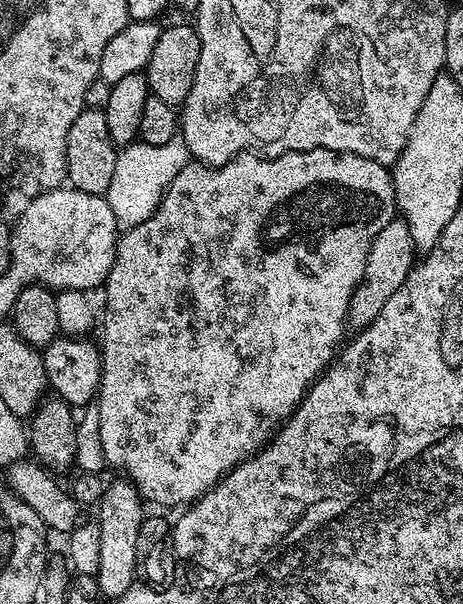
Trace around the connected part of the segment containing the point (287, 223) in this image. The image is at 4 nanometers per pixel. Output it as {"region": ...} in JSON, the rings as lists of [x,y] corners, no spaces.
{"region":[[[288,150],[284,154],[276,154],[273,156],[263,156],[258,152],[237,154],[235,158],[225,162],[223,166],[206,166],[202,162],[187,161],[178,175],[174,177],[169,188],[162,193],[156,212],[152,212],[152,216],[148,216],[148,220],[129,227],[119,237],[116,256],[112,264],[112,272],[108,272],[104,283],[104,291],[106,290],[106,311],[100,314],[100,326],[102,322],[102,338],[100,337],[102,379],[98,385],[96,405],[98,415],[100,416],[100,444],[104,448],[107,467],[113,468],[115,466],[116,469],[123,470],[126,473],[123,475],[129,481],[133,482],[134,487],[138,489],[138,493],[142,495],[147,503],[155,502],[158,506],[178,506],[177,508],[182,508],[187,504],[197,502],[202,495],[213,490],[247,456],[257,454],[263,443],[267,441],[266,421],[278,421],[278,424],[285,423],[286,419],[297,410],[299,402],[305,398],[306,391],[310,389],[315,379],[325,371],[326,367],[330,365],[332,359],[335,357],[336,351],[339,349],[338,341],[341,340],[342,333],[348,330],[350,301],[352,300],[354,290],[360,285],[364,276],[365,261],[368,260],[372,242],[380,230],[395,218],[396,207],[394,204],[393,173],[387,167],[380,165],[376,160],[365,158],[364,156],[342,154],[339,150]]]}

